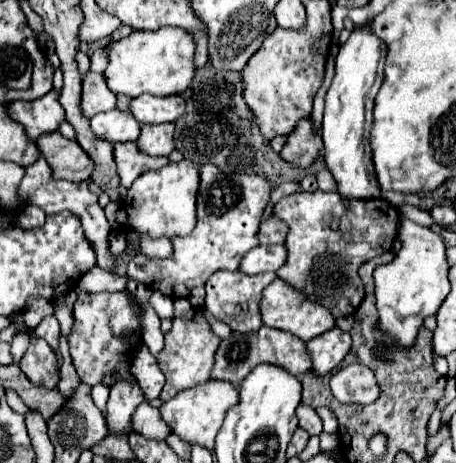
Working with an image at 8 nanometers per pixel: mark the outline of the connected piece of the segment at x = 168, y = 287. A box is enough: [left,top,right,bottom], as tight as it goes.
[128,165,270,299]

